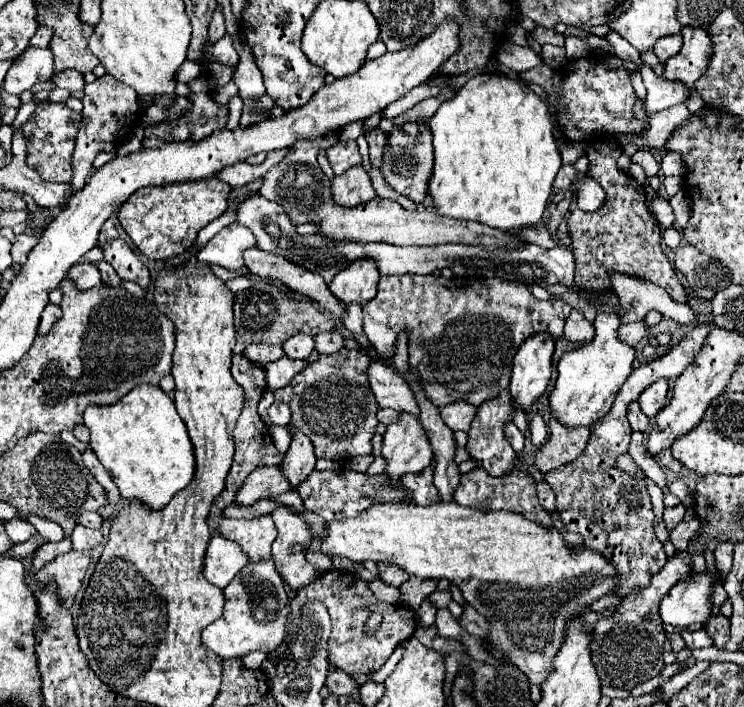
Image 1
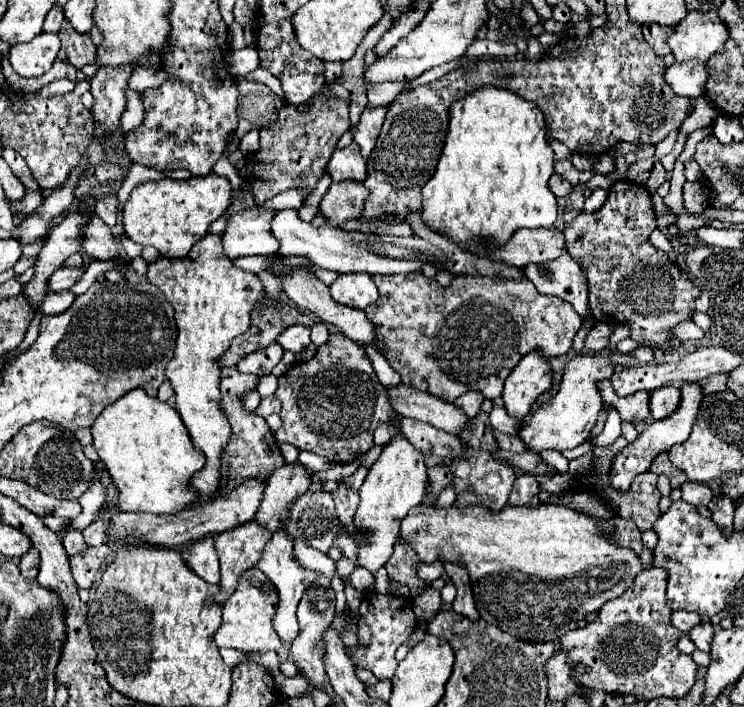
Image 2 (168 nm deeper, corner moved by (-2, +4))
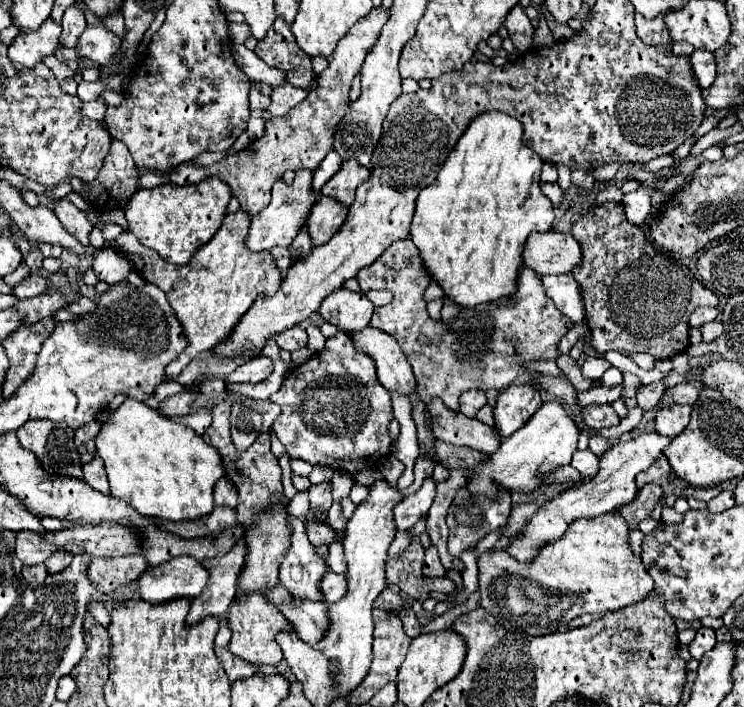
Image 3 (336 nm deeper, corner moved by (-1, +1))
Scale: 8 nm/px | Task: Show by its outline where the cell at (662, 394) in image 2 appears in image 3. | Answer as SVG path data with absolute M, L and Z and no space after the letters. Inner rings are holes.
M666 405L656 411L656 431L666 437L676 437L690 421L690 407L688 405Z

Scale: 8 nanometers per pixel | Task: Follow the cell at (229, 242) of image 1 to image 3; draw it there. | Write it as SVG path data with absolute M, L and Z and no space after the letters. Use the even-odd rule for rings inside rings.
M306 169L296 171L296 177L294 177L294 181L290 185L284 183L282 177L274 183L272 201L268 203L268 207L250 217L250 229L248 229L248 235L246 235L246 241L244 241L250 251L260 253L260 251L272 249L276 245L278 247L288 247L292 243L292 239L298 235L300 225L308 217L308 211L314 205L310 185L312 185L312 171L306 171Z

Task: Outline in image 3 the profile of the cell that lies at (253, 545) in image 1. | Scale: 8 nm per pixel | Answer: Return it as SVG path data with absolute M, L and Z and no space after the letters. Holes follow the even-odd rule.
M240 539L226 555L202 561L210 573L210 581L208 587L198 597L194 597L186 617L188 625L200 623L206 615L218 617L228 611L228 605L238 591L238 577L246 565L246 551L248 547L244 539Z

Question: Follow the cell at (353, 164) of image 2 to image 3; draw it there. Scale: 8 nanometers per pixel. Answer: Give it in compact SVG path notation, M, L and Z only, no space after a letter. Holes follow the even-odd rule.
M354 159L342 161L340 169L334 173L334 177L322 187L322 195L334 197L342 201L344 205L352 205L356 197L356 189L370 177L370 169L362 167Z

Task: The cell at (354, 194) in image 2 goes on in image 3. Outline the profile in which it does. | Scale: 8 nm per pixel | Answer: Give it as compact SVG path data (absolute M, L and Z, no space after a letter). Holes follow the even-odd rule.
M320 197L308 217L308 231L312 237L314 245L324 245L328 243L328 239L342 227L342 223L346 221L348 215L348 207L342 205L336 199L330 197Z

